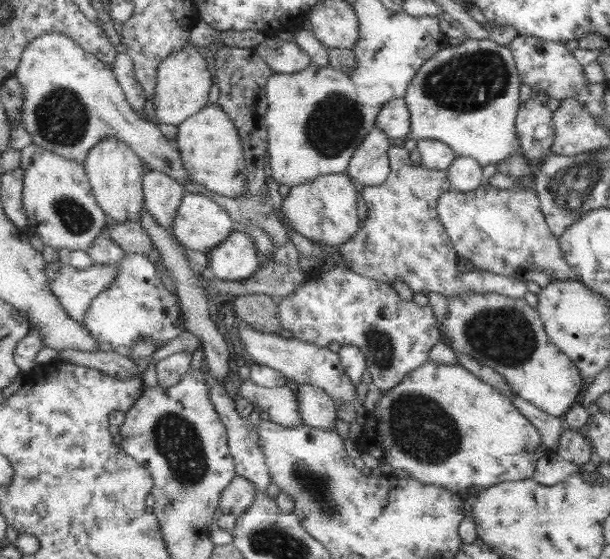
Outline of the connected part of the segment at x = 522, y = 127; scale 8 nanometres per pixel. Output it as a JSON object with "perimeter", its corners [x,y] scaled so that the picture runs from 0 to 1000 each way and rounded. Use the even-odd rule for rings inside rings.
{"perimeter":[[[874,170],[852,184],[844,229],[856,275],[866,292],[884,292],[908,254],[908,199]]]}

